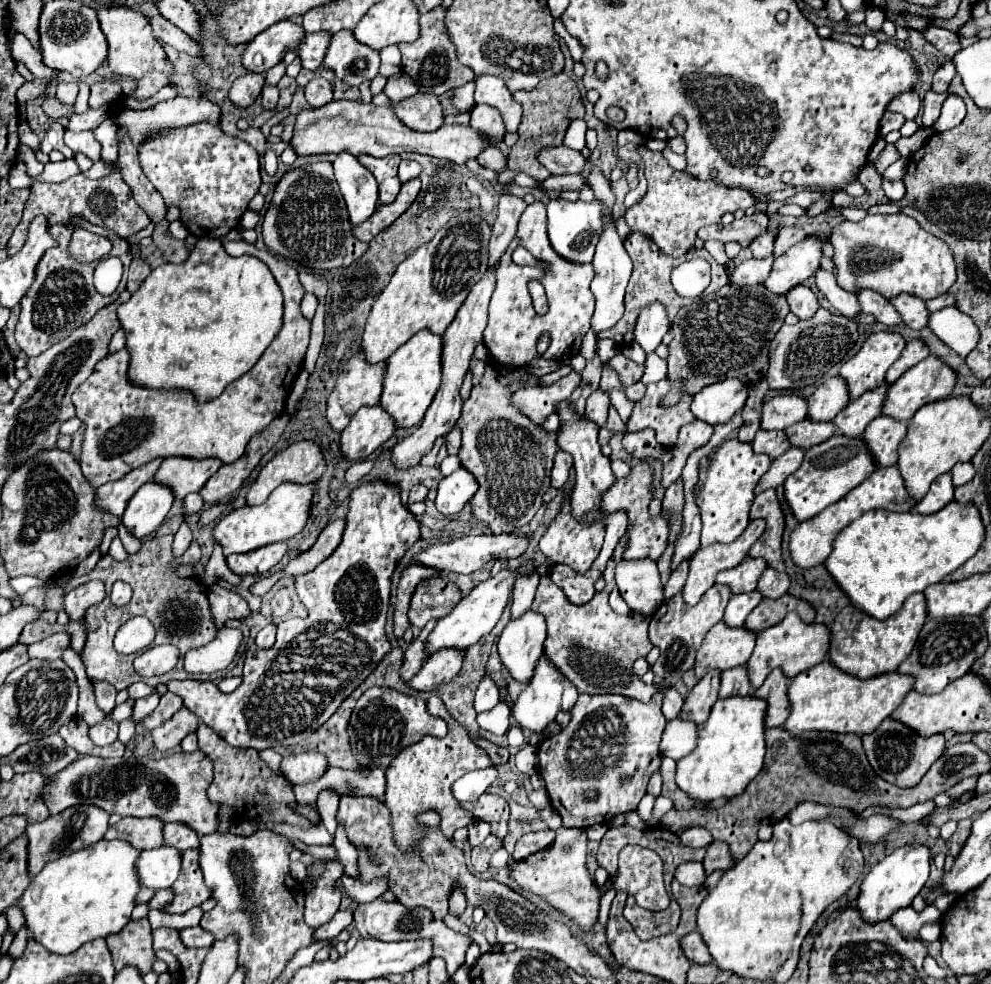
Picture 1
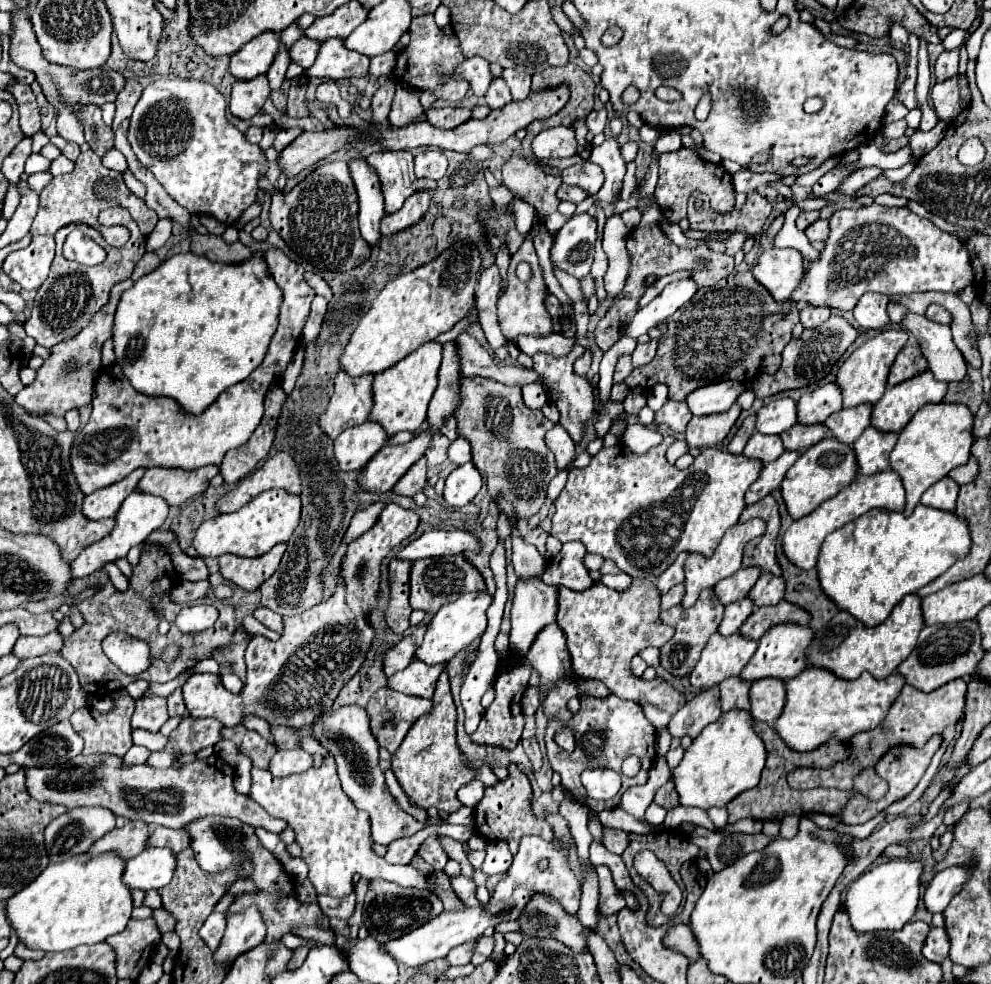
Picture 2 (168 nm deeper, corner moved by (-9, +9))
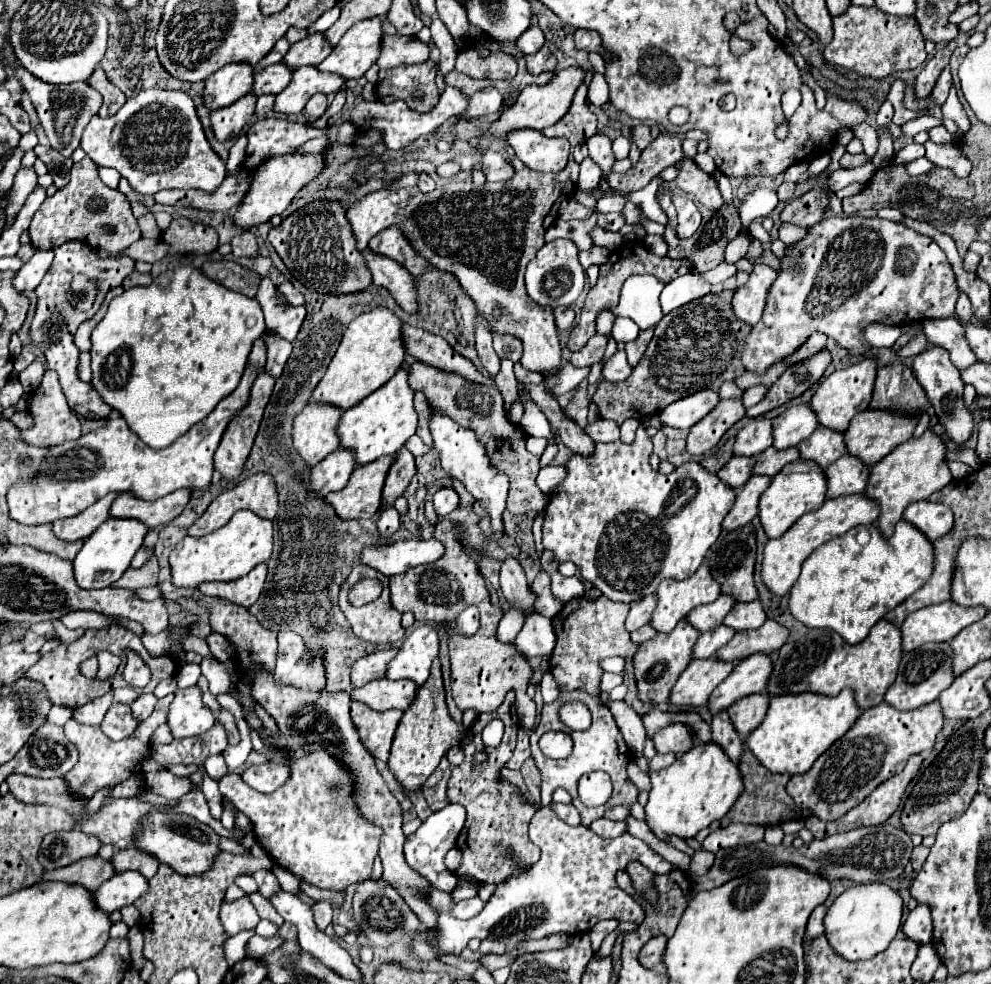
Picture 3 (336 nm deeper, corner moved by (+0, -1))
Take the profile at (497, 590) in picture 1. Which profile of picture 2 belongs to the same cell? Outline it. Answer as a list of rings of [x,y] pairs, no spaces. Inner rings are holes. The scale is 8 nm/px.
[[[470,592],[460,596],[456,602],[442,606],[428,624],[428,632],[424,636],[422,646],[416,650],[416,658],[426,664],[448,662],[460,650],[468,648],[476,638],[480,638],[486,630],[486,610],[492,604],[492,596],[488,592]]]

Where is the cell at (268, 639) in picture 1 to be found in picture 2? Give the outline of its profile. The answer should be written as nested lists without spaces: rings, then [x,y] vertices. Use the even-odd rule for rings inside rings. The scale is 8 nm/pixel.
[[[246,616],[244,622],[242,622],[242,626],[244,626],[252,636],[262,634],[262,636],[266,636],[266,638],[270,638],[270,640],[280,640],[280,634],[278,634],[278,632],[272,632],[272,630],[266,628],[264,624],[256,622],[256,618],[252,618],[252,616]]]

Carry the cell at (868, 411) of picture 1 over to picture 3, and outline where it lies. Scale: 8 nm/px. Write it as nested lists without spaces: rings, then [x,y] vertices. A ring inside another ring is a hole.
[[[819,426],[807,440],[803,440],[799,446],[799,454],[803,460],[813,460],[819,464],[819,468],[827,468],[835,460],[839,460],[845,454],[845,442],[843,434],[827,430]]]

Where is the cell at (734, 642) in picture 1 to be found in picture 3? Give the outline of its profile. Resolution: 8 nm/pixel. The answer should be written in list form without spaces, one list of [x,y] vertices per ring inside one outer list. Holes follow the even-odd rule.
[[[691,660],[669,694],[669,704],[675,706],[705,706],[713,688],[719,686],[733,670],[733,664],[707,660]]]

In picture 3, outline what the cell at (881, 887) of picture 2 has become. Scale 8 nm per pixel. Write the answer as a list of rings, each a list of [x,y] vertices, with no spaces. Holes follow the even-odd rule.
[[[857,884],[845,890],[835,902],[829,906],[825,916],[825,936],[833,946],[835,954],[843,960],[859,962],[869,960],[881,950],[889,946],[895,934],[901,928],[901,914],[903,914],[903,900],[901,896],[891,890],[887,884]]]

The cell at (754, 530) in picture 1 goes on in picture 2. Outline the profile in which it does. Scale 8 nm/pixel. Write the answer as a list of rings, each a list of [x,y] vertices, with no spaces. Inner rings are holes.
[[[748,520],[744,524],[736,524],[732,526],[724,538],[720,540],[716,552],[712,556],[700,556],[700,554],[690,554],[686,558],[686,564],[684,564],[684,570],[686,570],[686,596],[682,598],[682,606],[688,608],[692,606],[696,600],[698,600],[698,594],[704,590],[704,588],[712,588],[716,586],[718,580],[730,576],[732,572],[736,572],[740,566],[742,566],[742,552],[744,552],[744,544],[748,544],[748,540],[756,538],[756,536],[762,536],[764,534],[764,520]]]

